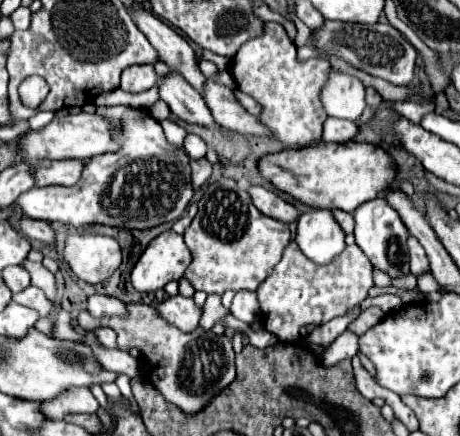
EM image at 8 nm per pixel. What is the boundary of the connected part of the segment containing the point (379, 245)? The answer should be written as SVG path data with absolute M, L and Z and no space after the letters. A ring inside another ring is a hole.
M376 197L374 201L366 201L366 205L360 205L354 211L354 237L356 245L366 253L374 269L384 271L390 279L406 277L410 273L410 253L408 253L408 229L402 223L400 215L386 203L384 197Z

